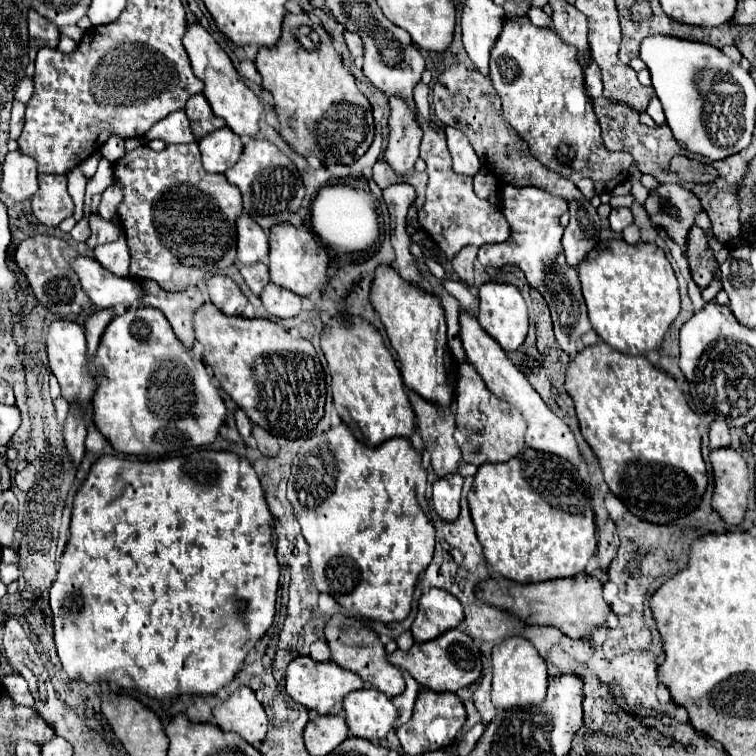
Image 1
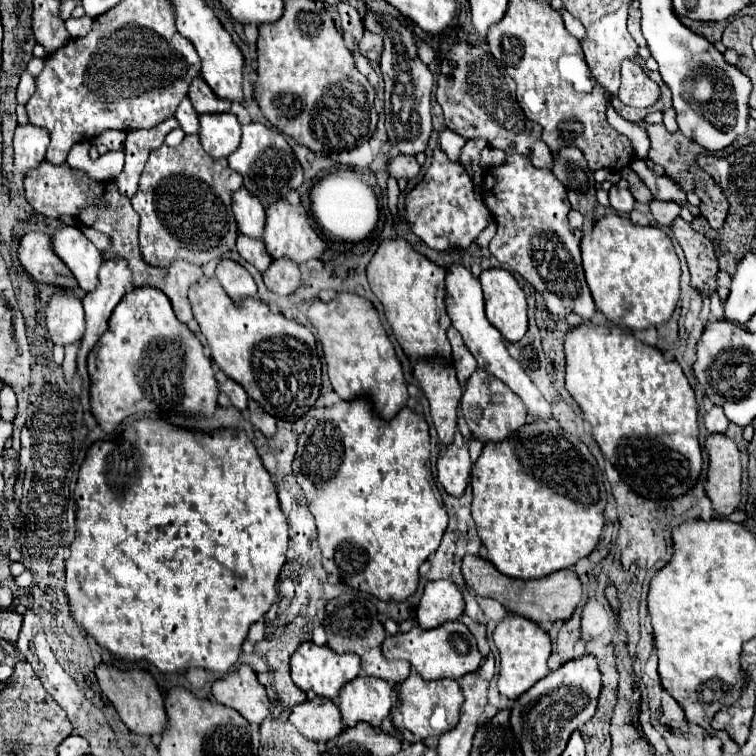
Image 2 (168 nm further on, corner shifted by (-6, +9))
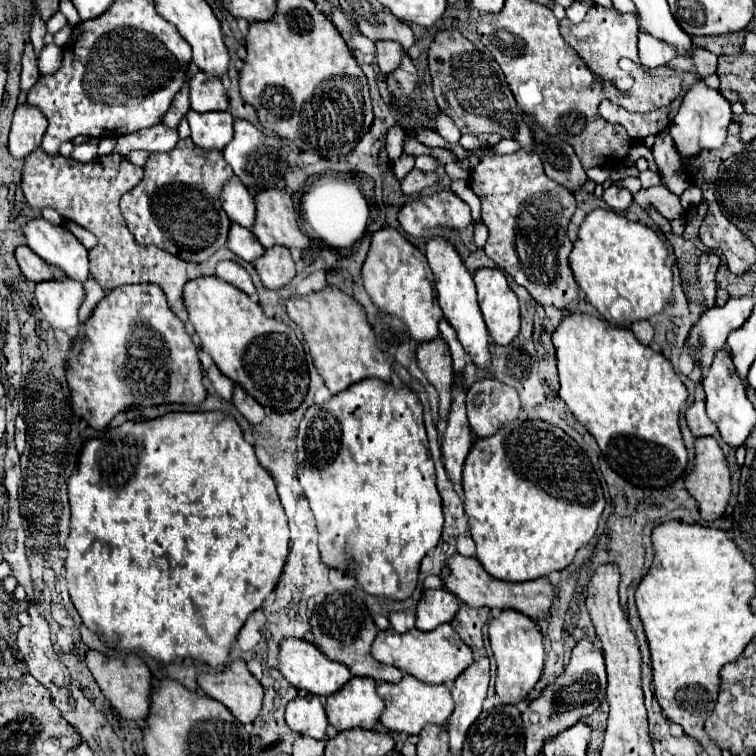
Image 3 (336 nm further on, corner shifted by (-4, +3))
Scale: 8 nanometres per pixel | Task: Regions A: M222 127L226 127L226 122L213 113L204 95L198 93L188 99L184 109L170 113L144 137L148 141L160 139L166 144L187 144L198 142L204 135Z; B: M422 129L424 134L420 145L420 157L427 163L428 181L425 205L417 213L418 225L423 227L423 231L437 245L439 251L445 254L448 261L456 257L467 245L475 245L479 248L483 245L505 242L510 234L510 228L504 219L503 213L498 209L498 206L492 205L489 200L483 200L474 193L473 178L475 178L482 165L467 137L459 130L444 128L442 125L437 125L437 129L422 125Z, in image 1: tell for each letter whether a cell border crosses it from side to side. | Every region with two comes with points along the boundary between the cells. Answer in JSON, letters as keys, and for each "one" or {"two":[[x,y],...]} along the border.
{"A":{"two":[[184,109],[190,129],[197,140]]},"B":{"two":[[444,128],[451,167],[459,174],[465,174],[472,178]]}}

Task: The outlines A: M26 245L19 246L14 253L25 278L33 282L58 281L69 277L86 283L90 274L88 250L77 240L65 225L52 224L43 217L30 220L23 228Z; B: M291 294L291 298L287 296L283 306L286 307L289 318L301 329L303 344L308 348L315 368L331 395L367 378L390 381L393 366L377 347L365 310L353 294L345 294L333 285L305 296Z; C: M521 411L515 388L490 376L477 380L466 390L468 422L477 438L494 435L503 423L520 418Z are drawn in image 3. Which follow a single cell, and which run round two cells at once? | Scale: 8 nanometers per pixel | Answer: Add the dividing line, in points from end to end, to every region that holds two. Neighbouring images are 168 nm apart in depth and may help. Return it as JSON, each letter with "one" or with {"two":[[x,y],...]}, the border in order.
{"A":{"two":[[25,245],[28,245],[42,259],[56,265],[66,276]]},"B":"one","C":"one"}

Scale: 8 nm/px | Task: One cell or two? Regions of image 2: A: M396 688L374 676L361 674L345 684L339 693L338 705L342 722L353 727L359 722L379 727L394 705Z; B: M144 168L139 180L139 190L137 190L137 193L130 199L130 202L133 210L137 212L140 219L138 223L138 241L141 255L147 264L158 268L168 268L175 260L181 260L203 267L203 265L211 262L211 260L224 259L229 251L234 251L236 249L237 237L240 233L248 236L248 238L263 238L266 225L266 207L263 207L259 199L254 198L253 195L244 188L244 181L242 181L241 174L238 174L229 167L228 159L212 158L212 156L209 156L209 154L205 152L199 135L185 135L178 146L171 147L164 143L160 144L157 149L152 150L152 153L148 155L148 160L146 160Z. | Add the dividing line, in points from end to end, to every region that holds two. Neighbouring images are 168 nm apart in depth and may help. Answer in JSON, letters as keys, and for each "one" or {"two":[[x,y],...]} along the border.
{"A":"one","B":{"two":[[243,187],[241,186],[232,195],[230,203],[239,233]]}}

